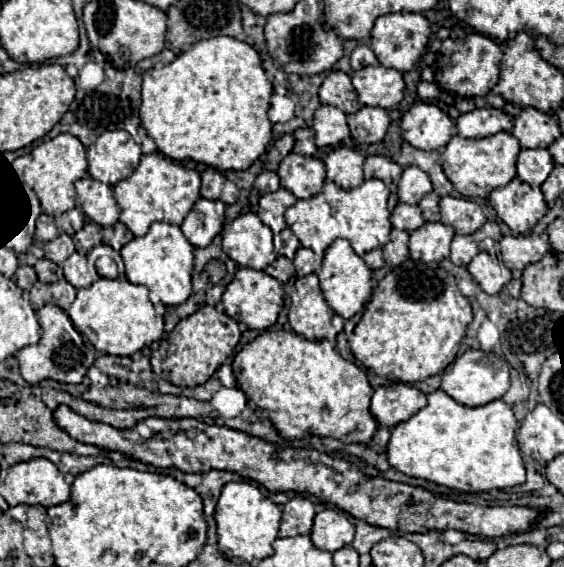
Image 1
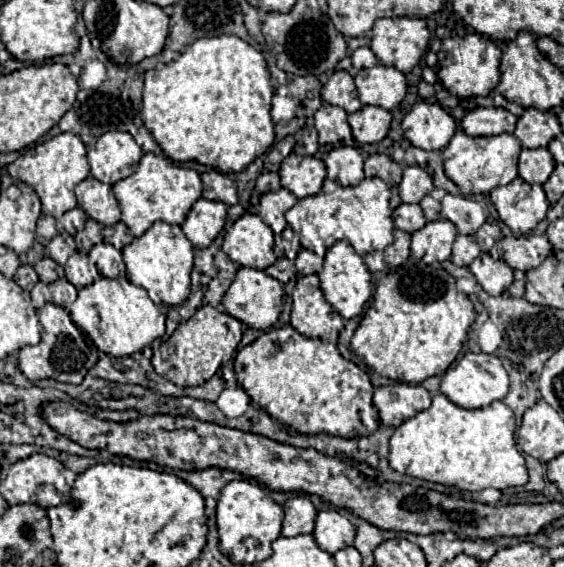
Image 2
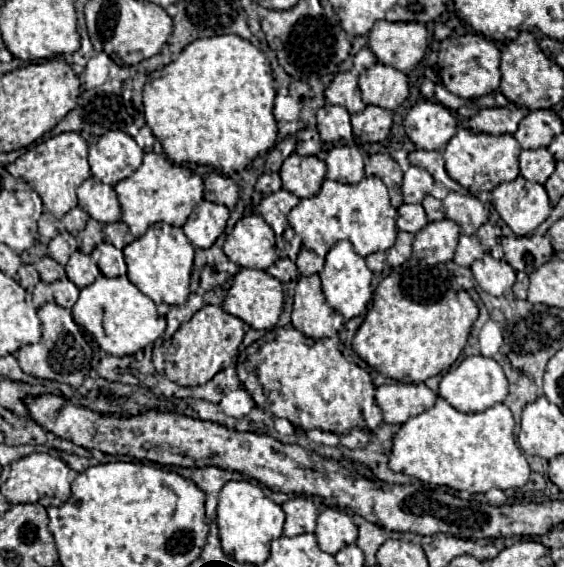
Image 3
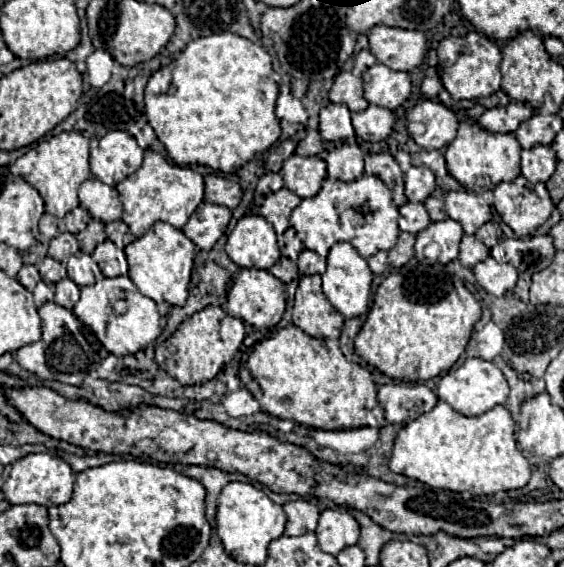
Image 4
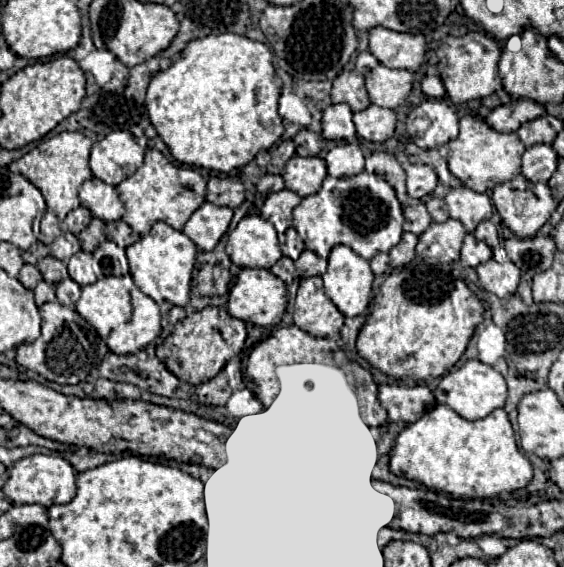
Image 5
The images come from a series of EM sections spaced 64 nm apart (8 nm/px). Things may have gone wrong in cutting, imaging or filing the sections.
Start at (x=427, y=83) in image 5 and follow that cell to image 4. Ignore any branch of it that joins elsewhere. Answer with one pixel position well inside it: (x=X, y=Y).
(x=431, y=87)

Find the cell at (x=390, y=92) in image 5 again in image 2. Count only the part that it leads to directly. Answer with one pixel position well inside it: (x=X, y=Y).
(x=382, y=86)

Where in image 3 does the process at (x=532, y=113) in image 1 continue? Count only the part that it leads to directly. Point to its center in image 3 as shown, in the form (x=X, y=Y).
(x=540, y=127)

